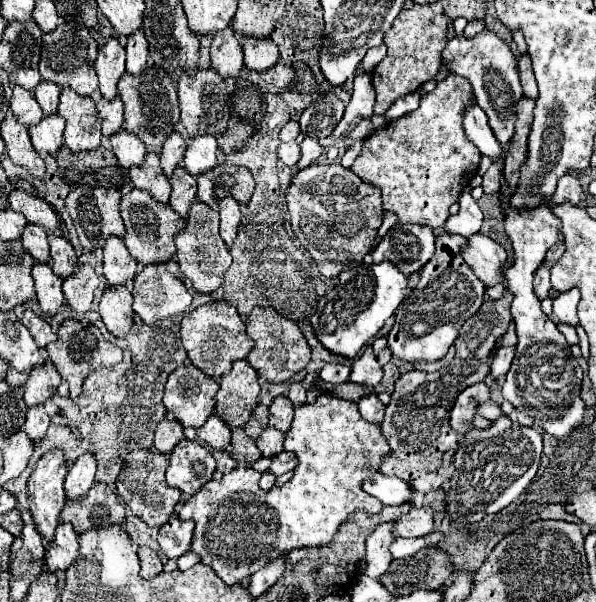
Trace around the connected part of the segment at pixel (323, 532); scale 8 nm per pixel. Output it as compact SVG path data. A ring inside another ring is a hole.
M320 394L314 402L306 402L294 408L292 428L284 434L284 438L286 450L292 450L298 458L294 476L284 486L264 492L258 486L260 472L252 468L234 468L226 472L222 478L204 484L202 490L198 490L198 494L194 494L192 498L188 498L188 502L182 502L178 506L178 516L182 520L190 518L196 522L192 552L196 552L202 558L202 562L208 564L226 584L238 584L246 580L256 570L264 568L270 560L278 558L284 552L290 552L292 548L328 544L334 538L338 526L356 510L376 514L382 508L382 502L366 494L360 488L360 484L378 472L378 464L382 462L382 456L390 452L390 448L384 436L380 434L380 426L366 422L360 416L358 406L354 402Z

